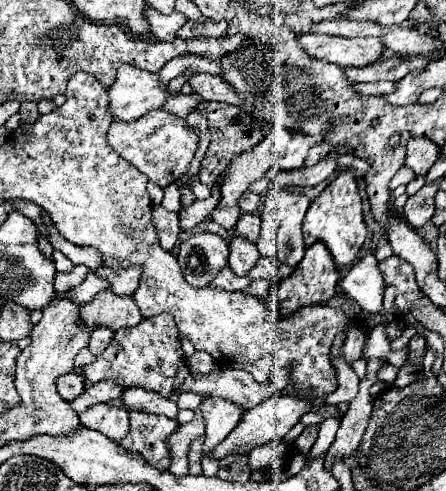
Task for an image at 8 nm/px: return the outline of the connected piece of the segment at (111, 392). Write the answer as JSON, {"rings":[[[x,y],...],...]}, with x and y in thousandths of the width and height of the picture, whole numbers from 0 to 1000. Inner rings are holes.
{"rings":[[[224,776],[224,780],[197,784],[197,788],[184,796],[184,804],[175,804],[175,809],[161,813],[161,817],[152,817],[152,829],[157,829],[166,841],[184,841],[184,837],[193,837],[193,833],[206,829],[206,825],[269,813],[269,796],[278,796],[269,784],[260,784],[260,780],[251,780],[251,776]]]}

